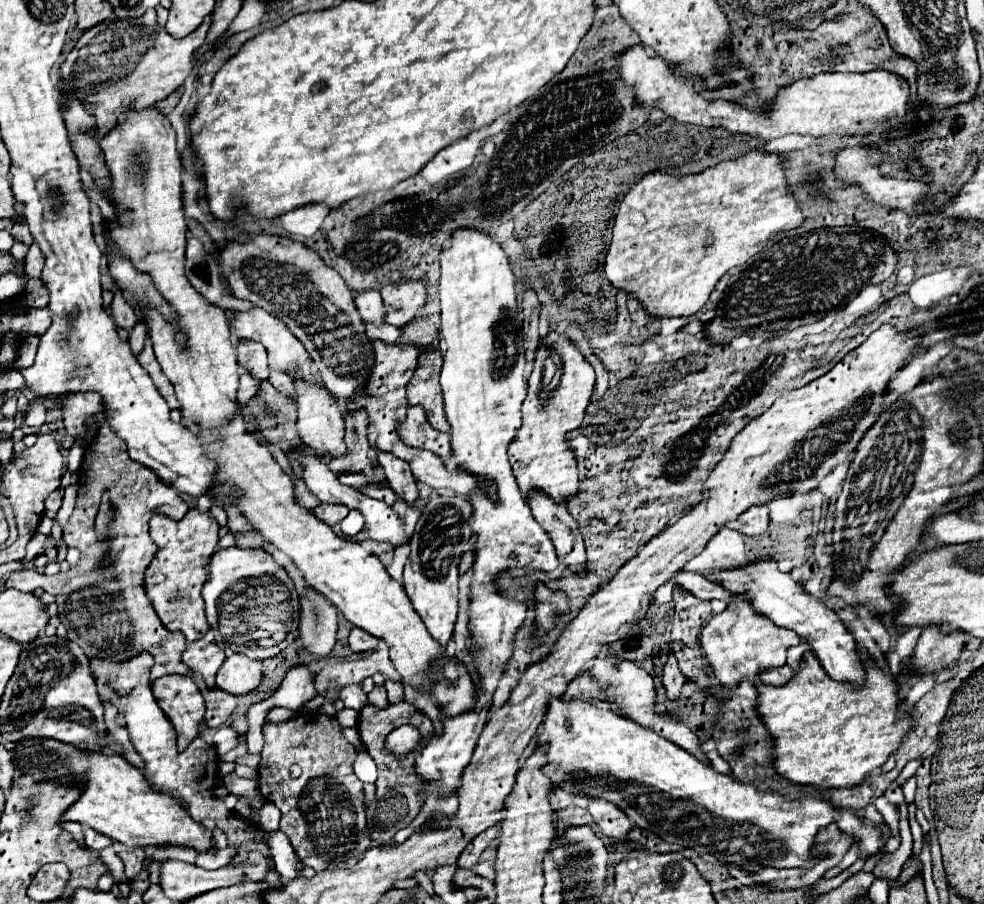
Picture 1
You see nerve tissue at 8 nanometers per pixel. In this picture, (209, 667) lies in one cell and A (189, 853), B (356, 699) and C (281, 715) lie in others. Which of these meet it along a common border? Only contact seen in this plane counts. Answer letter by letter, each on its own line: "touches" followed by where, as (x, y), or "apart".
A: apart
B: apart
C: apart

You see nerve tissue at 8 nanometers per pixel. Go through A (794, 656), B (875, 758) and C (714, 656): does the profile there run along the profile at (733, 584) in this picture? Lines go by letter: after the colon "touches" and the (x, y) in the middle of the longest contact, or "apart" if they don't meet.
A: touches (808, 644)
B: touches (842, 680)
C: touches (768, 617)

